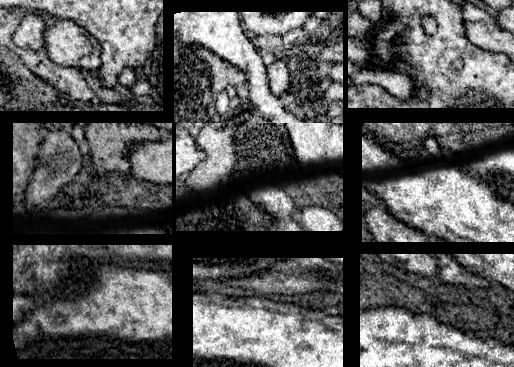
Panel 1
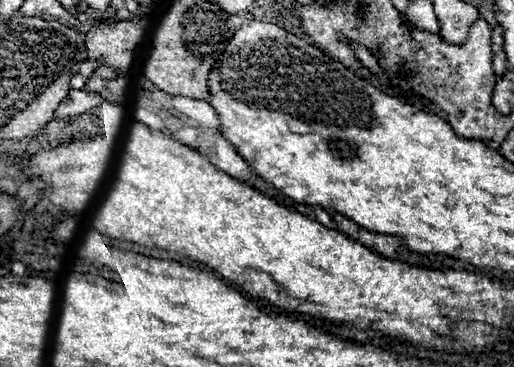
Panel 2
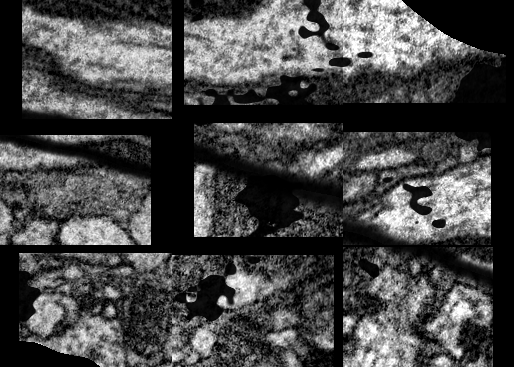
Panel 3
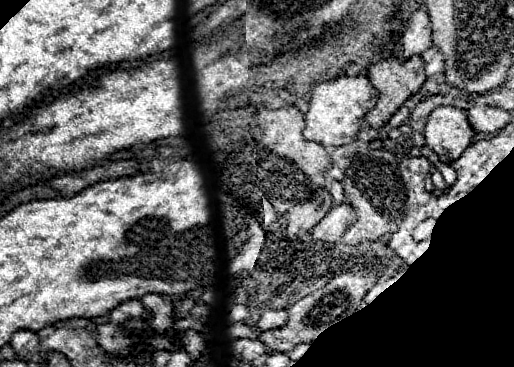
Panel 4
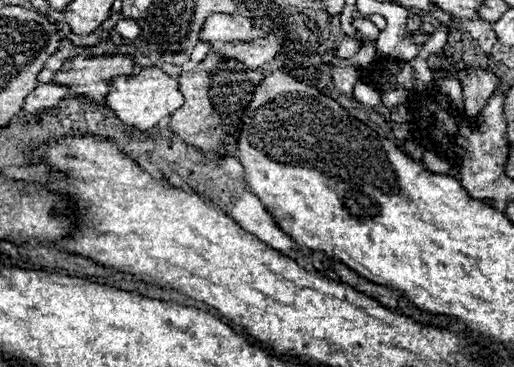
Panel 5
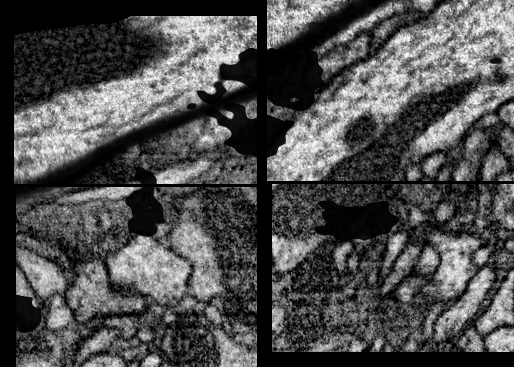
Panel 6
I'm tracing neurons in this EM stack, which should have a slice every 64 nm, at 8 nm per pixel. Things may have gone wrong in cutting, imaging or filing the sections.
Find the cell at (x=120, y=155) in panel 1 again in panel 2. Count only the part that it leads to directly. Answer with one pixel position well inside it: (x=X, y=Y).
(x=113, y=43)

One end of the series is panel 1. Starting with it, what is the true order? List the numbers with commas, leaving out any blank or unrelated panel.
1, 3, 6, 4, 5, 2

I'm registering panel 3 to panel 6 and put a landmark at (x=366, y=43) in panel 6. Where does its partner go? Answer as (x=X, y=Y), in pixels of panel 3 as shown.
(x=375, y=181)

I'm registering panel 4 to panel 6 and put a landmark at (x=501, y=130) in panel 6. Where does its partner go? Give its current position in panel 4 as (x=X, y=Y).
(x=48, y=347)

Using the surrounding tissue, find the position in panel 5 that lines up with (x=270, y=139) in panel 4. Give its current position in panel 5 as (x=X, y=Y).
(x=202, y=126)

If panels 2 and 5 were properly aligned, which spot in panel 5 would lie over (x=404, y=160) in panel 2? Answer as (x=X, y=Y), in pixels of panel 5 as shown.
(x=414, y=217)

